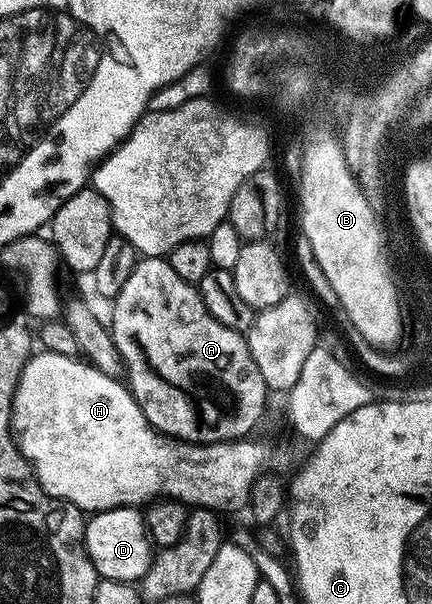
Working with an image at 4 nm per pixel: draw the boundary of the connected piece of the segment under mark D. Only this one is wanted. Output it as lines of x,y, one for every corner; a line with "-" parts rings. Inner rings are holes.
115,507
95,512
84,524
84,544
100,579
135,584
144,578
154,558
154,544
148,538
143,514
135,507

